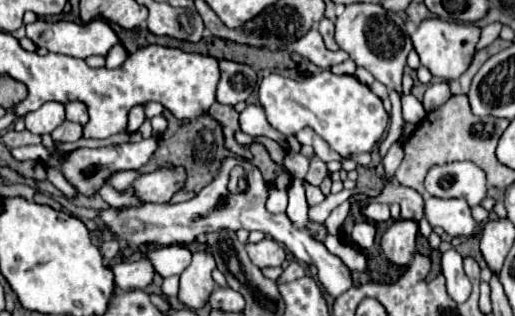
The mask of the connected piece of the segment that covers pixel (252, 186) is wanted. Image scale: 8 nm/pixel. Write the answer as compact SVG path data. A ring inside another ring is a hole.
M235 157L235 159L223 159L221 167L215 175L215 179L203 187L193 199L189 201L181 201L181 203L163 203L163 205L155 205L155 203L143 203L139 207L107 207L99 211L99 219L103 221L105 231L113 233L117 239L125 241L127 245L143 245L143 243L153 243L153 245L191 245L199 235L203 233L213 233L219 229L227 229L227 231L239 231L239 229L247 229L247 231L263 231L267 235L271 235L275 241L283 243L293 255L295 259L315 265L319 269L317 279L319 283L325 287L325 291L337 299L341 293L345 293L353 281L351 281L351 271L349 267L335 255L331 255L327 251L327 247L323 243L319 243L311 233L301 231L297 227L293 227L291 219L285 213L269 213L265 209L265 201L267 201L267 193L269 193L269 185L263 181L261 171L251 165L249 161ZM241 165L245 167L245 177L247 177L247 191L233 195L227 189L227 181L229 181L229 171L231 167Z

